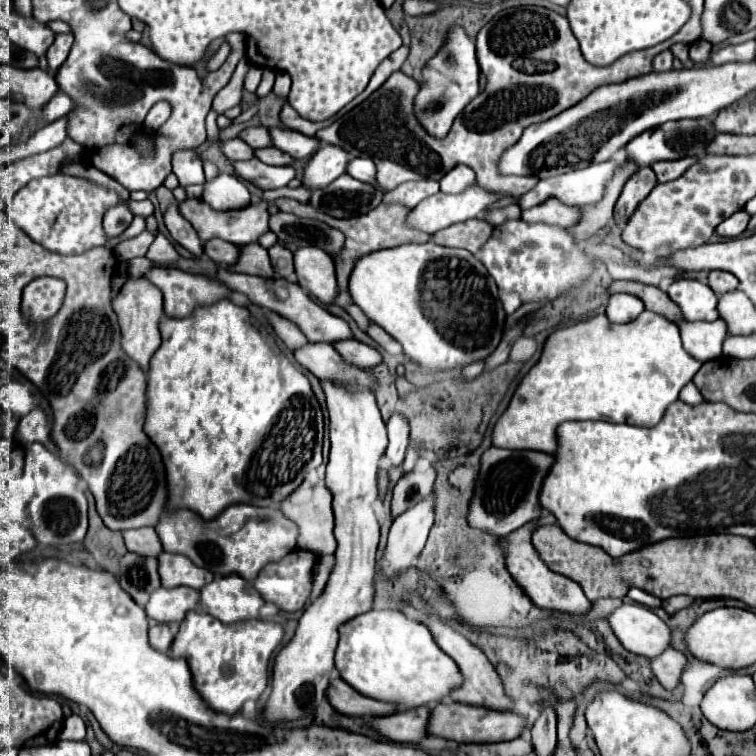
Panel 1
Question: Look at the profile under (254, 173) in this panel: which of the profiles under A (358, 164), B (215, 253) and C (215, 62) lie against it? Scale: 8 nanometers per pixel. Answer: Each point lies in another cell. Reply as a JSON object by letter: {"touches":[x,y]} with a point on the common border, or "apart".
{"A":"apart","B":"apart","C":"apart"}

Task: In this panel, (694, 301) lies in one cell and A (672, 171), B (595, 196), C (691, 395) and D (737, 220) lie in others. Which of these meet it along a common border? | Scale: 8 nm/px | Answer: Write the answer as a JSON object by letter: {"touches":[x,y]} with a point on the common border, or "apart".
{"A":"apart","B":"apart","C":"apart","D":"apart"}

